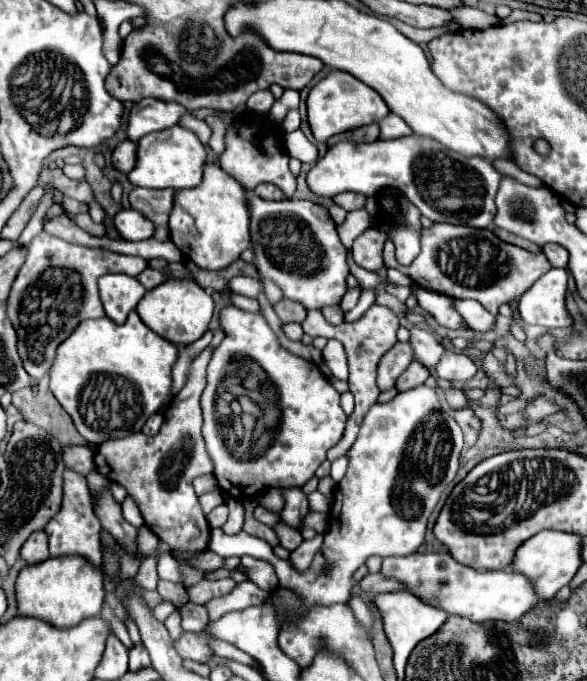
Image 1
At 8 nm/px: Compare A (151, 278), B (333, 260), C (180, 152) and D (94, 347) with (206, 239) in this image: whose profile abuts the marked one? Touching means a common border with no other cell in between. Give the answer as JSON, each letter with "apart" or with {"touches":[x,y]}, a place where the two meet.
{"A":"apart","B":{"touches":[248,219]},"C":{"touches":[199,182]},"D":"apart"}

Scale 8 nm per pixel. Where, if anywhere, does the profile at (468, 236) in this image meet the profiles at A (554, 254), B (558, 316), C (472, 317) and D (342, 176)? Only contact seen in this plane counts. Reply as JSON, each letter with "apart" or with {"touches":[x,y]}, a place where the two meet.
{"A":{"touches":[547,258]},"B":{"touches":[534,283]},"C":{"touches":[479,303]},"D":{"touches":[463,224]}}

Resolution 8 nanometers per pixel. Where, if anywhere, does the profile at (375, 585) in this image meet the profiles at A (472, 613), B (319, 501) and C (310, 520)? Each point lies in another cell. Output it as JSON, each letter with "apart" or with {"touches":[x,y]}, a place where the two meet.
{"A":{"touches":[393,579]},"B":"apart","C":"apart"}

